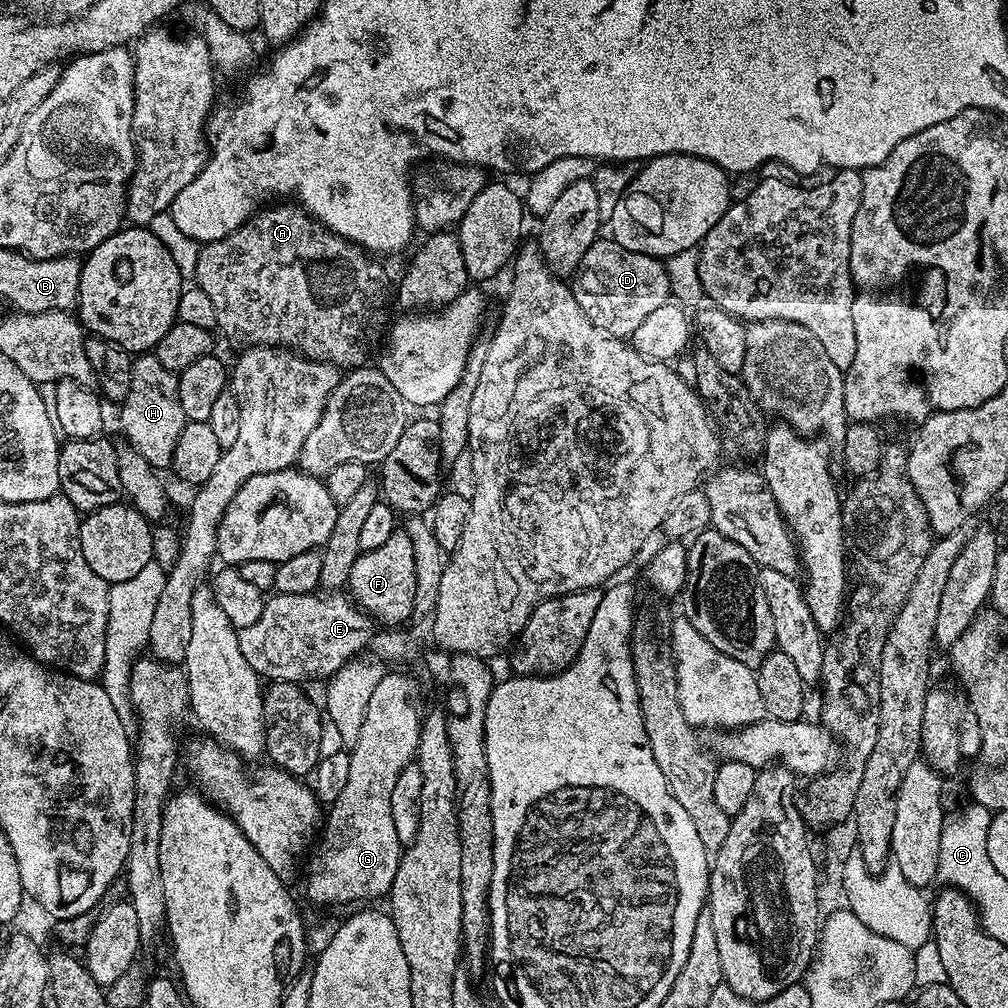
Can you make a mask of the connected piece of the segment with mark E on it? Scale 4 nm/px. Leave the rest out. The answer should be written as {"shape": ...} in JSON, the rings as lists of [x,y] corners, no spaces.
{"shape":[[[272,594],[265,599],[258,622],[239,629],[246,662],[268,682],[303,685],[304,680],[333,674],[369,647],[374,624],[367,612],[344,594]]]}

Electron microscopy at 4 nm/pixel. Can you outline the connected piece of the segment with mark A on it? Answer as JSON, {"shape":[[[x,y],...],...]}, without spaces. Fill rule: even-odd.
{"shape":[[[280,202],[277,204],[280,204],[277,208],[261,207],[251,220],[245,222],[238,230],[226,234],[226,238],[218,238],[214,242],[201,247],[198,254],[194,284],[195,287],[206,290],[207,296],[210,297],[210,303],[214,305],[218,332],[221,332],[230,343],[240,344],[241,349],[257,346],[279,346],[289,350],[298,350],[301,356],[307,356],[310,360],[320,360],[324,364],[332,364],[337,370],[365,367],[371,361],[368,359],[371,358],[376,343],[378,343],[377,348],[381,343],[386,332],[386,325],[389,323],[388,312],[384,307],[388,304],[388,296],[390,300],[390,288],[388,292],[388,276],[384,273],[383,266],[375,264],[372,261],[375,259],[364,249],[359,248],[357,244],[351,244],[348,240],[344,240],[338,234],[334,234],[295,203]]]}

